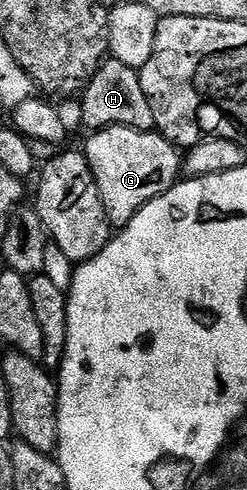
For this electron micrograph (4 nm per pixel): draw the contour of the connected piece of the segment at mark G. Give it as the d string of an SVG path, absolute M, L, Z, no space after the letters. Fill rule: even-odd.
M108 126L87 135L88 143L82 146L82 152L88 158L106 216L113 228L123 228L150 200L162 196L171 186L175 186L182 174L182 154L171 142L167 142L159 132L135 130L125 126Z

